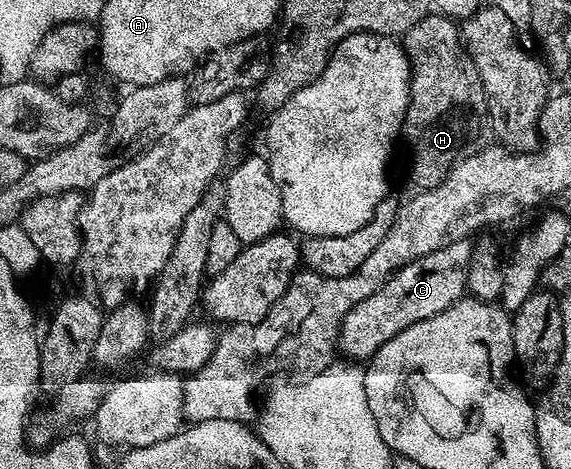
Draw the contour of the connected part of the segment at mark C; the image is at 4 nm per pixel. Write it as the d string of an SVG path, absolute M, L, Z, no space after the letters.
M468 239L457 240L443 250L435 250L405 264L383 286L379 286L371 298L363 298L359 306L347 310L347 318L343 318L341 327L340 351L345 351L350 361L368 361L384 344L391 342L395 334L407 330L407 326L435 318L435 314L462 299L467 291L465 274L471 255L469 243Z

